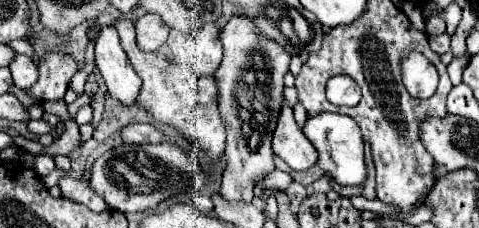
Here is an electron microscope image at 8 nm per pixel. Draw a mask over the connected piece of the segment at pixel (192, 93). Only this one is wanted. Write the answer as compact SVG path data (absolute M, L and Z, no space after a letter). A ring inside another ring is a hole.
M117 18L113 26L121 38L121 46L127 52L135 72L143 80L137 104L147 108L155 116L155 120L177 128L185 136L191 136L205 152L209 152L211 158L219 158L225 150L225 128L223 128L223 120L217 108L215 78L213 76L193 76L185 68L169 62L165 54L161 52L149 54L149 52L139 50L135 44L135 26L131 20Z

